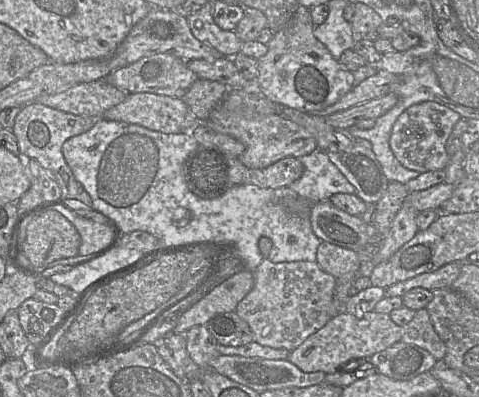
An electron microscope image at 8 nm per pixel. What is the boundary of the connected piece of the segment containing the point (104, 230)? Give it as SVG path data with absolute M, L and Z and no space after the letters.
M52 206L48 210L54 210L63 215L78 230L81 236L81 244L78 255L90 255L103 252L116 238L116 229L103 220L103 223L75 215L60 206Z

